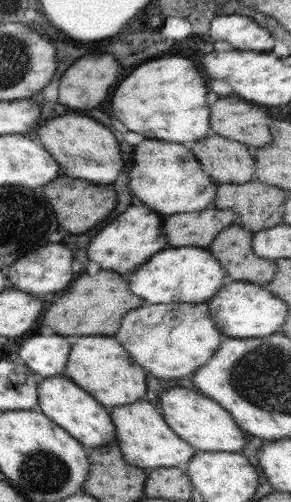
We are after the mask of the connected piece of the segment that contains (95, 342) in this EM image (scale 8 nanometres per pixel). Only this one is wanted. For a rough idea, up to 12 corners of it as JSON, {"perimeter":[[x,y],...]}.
{"perimeter":[[81,336],[63,372],[99,404],[145,392],[143,370],[113,338]]}

